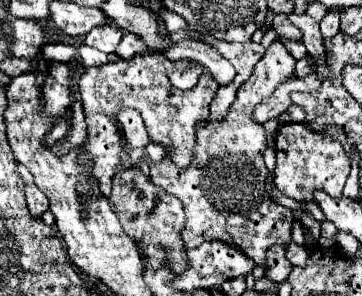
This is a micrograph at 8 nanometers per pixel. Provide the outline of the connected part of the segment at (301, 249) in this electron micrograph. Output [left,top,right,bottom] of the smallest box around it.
[285,240,309,266]

